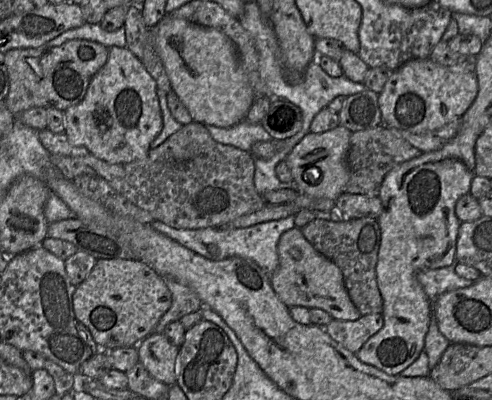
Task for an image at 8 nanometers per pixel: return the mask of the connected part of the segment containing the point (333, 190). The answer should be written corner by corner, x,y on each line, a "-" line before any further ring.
341,125
323,133
309,132
291,150
284,161
290,170
292,180
298,184
299,193
337,200
345,192
350,177
347,156
351,134
349,129

